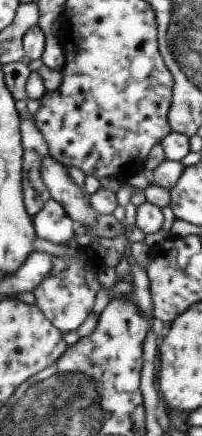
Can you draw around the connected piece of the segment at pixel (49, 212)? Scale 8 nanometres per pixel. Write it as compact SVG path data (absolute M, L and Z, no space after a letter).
M54 198L33 216L33 224L40 238L69 247L73 245L74 219L69 216L65 206Z

